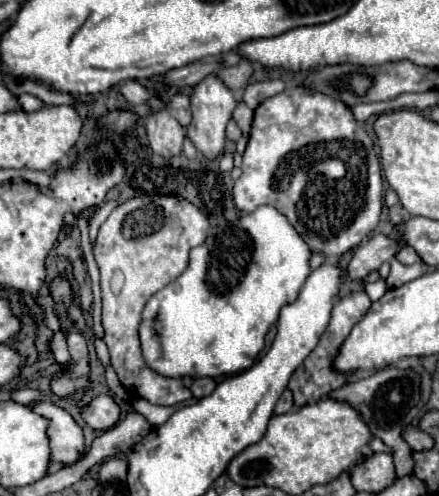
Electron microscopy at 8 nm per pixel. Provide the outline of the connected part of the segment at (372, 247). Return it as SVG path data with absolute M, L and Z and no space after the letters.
M382 233L372 235L368 241L364 241L356 249L356 253L354 253L354 257L352 257L352 261L350 261L346 271L348 271L348 275L352 279L362 279L370 271L378 271L378 267L384 261L390 261L396 255L396 251L398 251L396 239L386 237Z

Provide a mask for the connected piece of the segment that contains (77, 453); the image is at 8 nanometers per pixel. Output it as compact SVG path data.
M40 403L32 407L36 413L50 419L48 425L48 437L50 437L50 449L52 449L52 461L62 465L76 463L84 453L84 433L82 427L72 419L72 415L64 409L60 409L54 403Z

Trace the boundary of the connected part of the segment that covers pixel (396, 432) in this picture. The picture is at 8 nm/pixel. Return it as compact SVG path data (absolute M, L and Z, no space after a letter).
M382 369L366 379L348 383L328 395L338 401L348 401L354 409L358 409L362 413L364 421L368 423L370 431L374 433L374 437L382 439L386 445L390 445L394 449L394 465L396 465L398 477L410 475L414 469L412 451L410 451L408 443L402 439L402 429L406 427L406 423L404 423L406 413L420 401L420 385L422 385L422 377L414 369Z

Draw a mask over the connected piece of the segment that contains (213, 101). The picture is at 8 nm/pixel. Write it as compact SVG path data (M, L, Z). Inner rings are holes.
M210 73L204 77L190 93L190 109L192 109L192 123L188 125L188 137L196 145L196 149L206 157L218 157L224 151L226 141L226 123L232 117L232 111L236 107L236 99L232 91L218 79L216 73Z

